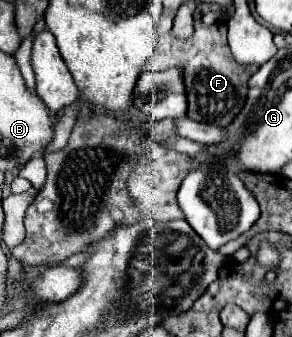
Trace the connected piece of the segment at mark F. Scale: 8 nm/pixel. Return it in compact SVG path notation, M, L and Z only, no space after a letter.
M194 19L194 33L188 39L178 39L172 33L160 37L160 45L156 51L156 59L150 59L144 69L148 71L166 71L170 67L178 67L182 71L186 99L188 99L188 117L200 123L226 127L236 113L240 113L246 97L246 85L258 65L240 65L234 61L228 41L226 41L226 25L212 23L210 27L202 23L202 19Z

